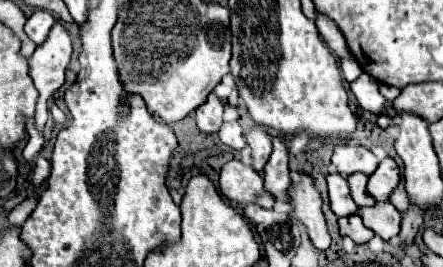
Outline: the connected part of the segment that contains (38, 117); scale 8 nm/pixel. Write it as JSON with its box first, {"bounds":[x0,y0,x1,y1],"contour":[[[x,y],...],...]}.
{"bounds":[29,23,73,133],"contour":[[[55,23],[47,39],[41,45],[37,45],[37,51],[29,59],[31,77],[39,91],[37,111],[35,111],[35,127],[39,133],[43,133],[43,127],[49,119],[47,101],[65,83],[65,69],[71,61],[71,53],[73,45],[69,33],[63,29],[61,23]]]}

